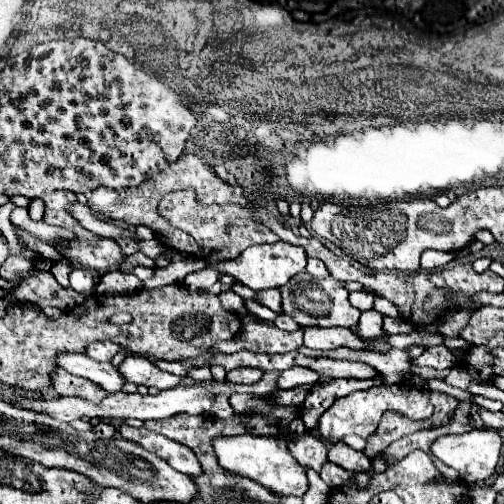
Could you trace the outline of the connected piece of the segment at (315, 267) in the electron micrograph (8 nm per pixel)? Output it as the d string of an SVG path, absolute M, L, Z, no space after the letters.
M308 258L306 272L308 272L308 274L312 274L312 276L318 276L318 278L322 278L322 276L328 276L328 274L330 274L330 272L328 272L328 268L326 268L326 264L324 264L322 260L316 260L316 258Z

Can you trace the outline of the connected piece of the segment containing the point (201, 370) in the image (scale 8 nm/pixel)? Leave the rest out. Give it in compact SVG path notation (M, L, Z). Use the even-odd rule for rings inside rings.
M209 366L189 368L187 372L188 377L194 383L209 382L213 379Z

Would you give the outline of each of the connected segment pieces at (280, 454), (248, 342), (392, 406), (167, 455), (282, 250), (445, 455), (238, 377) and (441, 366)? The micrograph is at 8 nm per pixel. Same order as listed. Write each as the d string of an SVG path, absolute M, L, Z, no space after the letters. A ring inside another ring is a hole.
M240 434L240 436L214 436L212 440L214 452L218 458L218 464L234 474L246 476L270 492L282 494L282 496L304 496L308 490L308 478L304 468L292 458L292 454L286 448L286 442L282 438L274 436L254 436L254 434Z
M242 324L242 330L230 342L216 342L210 354L216 352L236 352L236 350L254 350L254 352L270 352L284 354L296 350L302 344L302 330L286 332L276 326L266 324Z
M394 384L394 386L374 386L368 390L358 390L352 392L348 396L338 398L318 420L318 430L320 436L326 444L334 444L334 440L342 440L346 434L356 434L360 438L368 438L380 422L380 416L384 410L396 410L402 412L404 416L412 418L412 420L420 420L420 418L430 418L434 408L428 400L428 390L412 386L412 384Z
M120 424L120 434L122 434L122 438L140 444L148 452L154 452L156 456L166 460L174 470L178 470L186 476L192 476L192 478L202 476L202 466L188 446L182 446L182 444L168 440L166 436L150 432L146 428L132 428L126 424Z
M274 242L274 244L258 244L246 248L238 258L226 260L220 264L210 264L206 270L192 272L184 278L184 286L190 290L206 290L210 288L220 274L232 274L238 282L252 290L264 290L264 288L276 288L284 286L292 276L302 272L306 266L306 250L300 246L292 246L288 242Z
M472 430L466 434L446 434L440 436L438 440L432 442L430 452L442 460L446 466L454 468L460 472L460 476L464 478L464 482L474 484L477 481L485 481L494 475L496 466L498 466L498 456L502 447L502 438L498 436L496 430Z
M236 368L230 370L226 376L228 382L232 384L256 384L262 380L262 370L254 370L254 368Z
M442 344L442 346L426 348L426 352L420 358L414 358L412 364L414 366L430 366L436 370L450 370L456 364L456 360L454 360L454 354Z

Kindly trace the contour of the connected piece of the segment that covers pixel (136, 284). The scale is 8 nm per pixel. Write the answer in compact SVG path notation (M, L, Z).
M106 270L100 276L96 294L130 294L142 288L142 282L134 274L124 274L120 270Z

